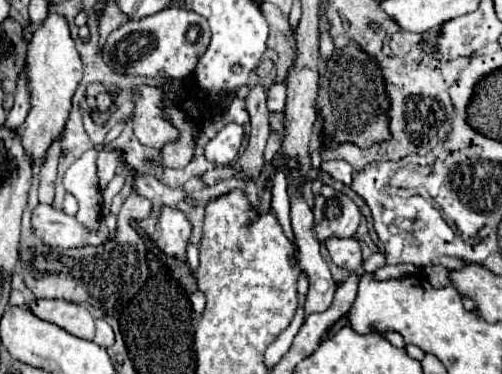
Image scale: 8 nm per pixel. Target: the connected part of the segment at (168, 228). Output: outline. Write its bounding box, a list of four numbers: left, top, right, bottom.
[157,207,191,259]

